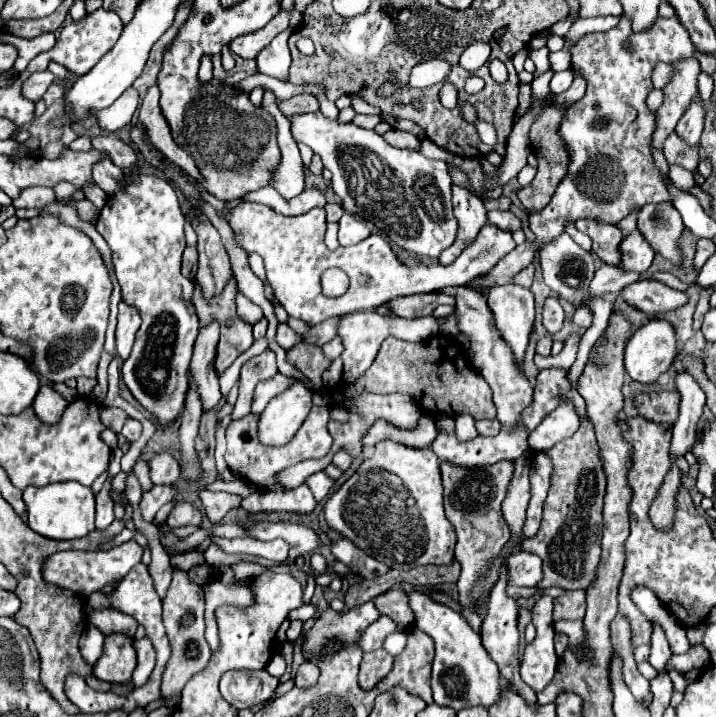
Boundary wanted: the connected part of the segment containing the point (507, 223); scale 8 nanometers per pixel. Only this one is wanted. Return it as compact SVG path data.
M494 209L494 211L488 211L488 221L492 225L496 225L498 229L502 231L516 231L520 229L520 219L512 213L512 211L500 211L500 209Z

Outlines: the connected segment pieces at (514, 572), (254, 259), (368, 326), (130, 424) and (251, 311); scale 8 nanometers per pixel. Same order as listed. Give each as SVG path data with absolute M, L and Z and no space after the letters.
M520 551L510 557L510 583L520 587L536 587L542 579L542 559L534 553Z
M251 253L248 256L248 262L252 271L263 281L267 282L263 259L257 253Z
M358 311L352 315L346 315L340 319L340 329L338 335L344 341L344 371L342 371L342 381L356 381L374 361L376 353L380 351L380 345L386 337L394 336L404 341L420 342L427 341L431 336L438 334L439 326L435 317L422 317L416 319L404 319L394 314L389 316L378 315L376 311Z
M128 417L126 423L124 423L124 429L122 429L122 435L124 435L130 443L134 443L134 441L140 437L140 433L142 433L142 423L136 421L136 419L132 419L132 417Z
M238 293L238 297L236 297L236 305L238 305L238 317L242 317L244 321L248 321L248 323L256 323L258 319L262 319L264 317L264 313L262 313L262 309L258 307L258 305L254 305L248 297L244 297L242 293Z

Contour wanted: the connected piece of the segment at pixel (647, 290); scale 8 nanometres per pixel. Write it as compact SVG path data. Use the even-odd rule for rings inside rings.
M644 279L628 285L624 289L624 295L630 305L634 305L650 317L658 317L688 303L688 295L684 291L676 291L654 279Z

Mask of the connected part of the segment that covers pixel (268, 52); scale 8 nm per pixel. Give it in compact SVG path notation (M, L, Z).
M286 29L276 39L258 55L256 65L260 73L272 75L276 79L286 81L288 79L288 67L290 67L290 49L288 49L288 39L294 33L294 29Z

